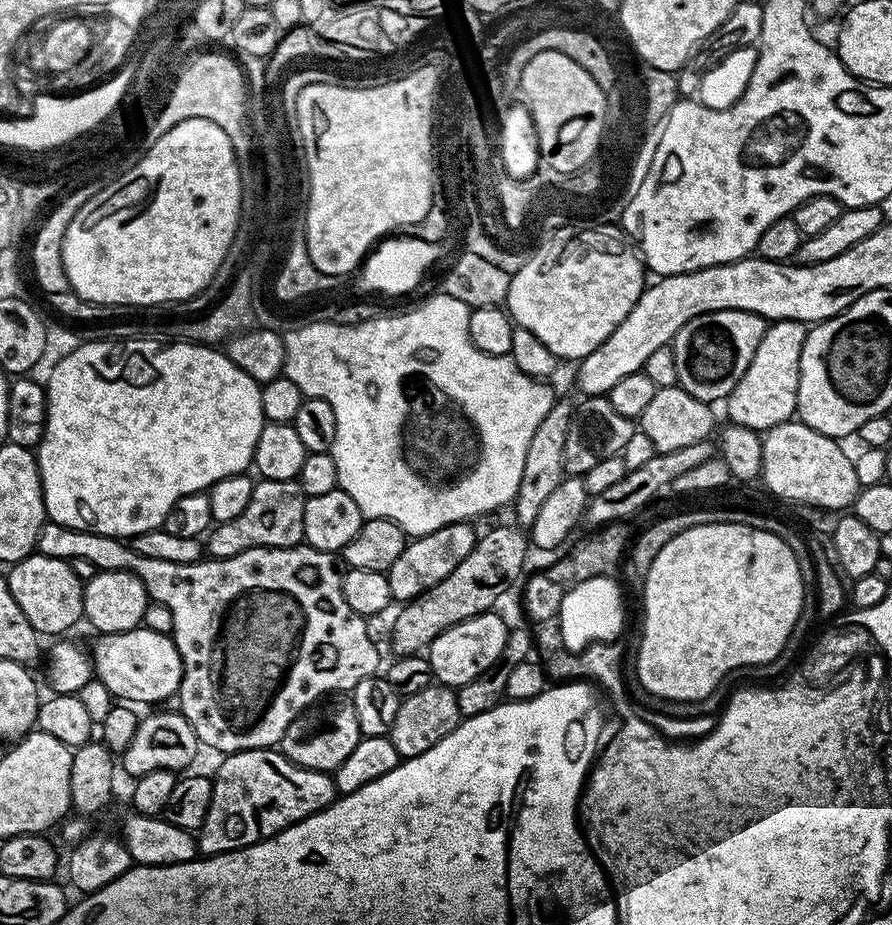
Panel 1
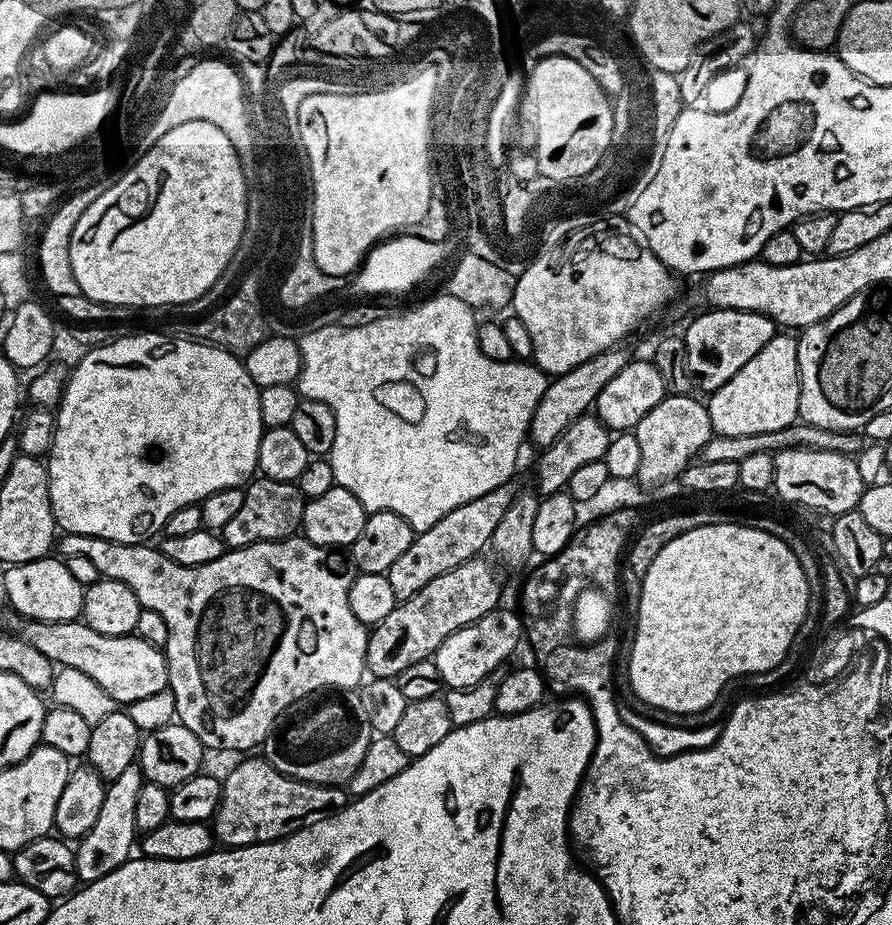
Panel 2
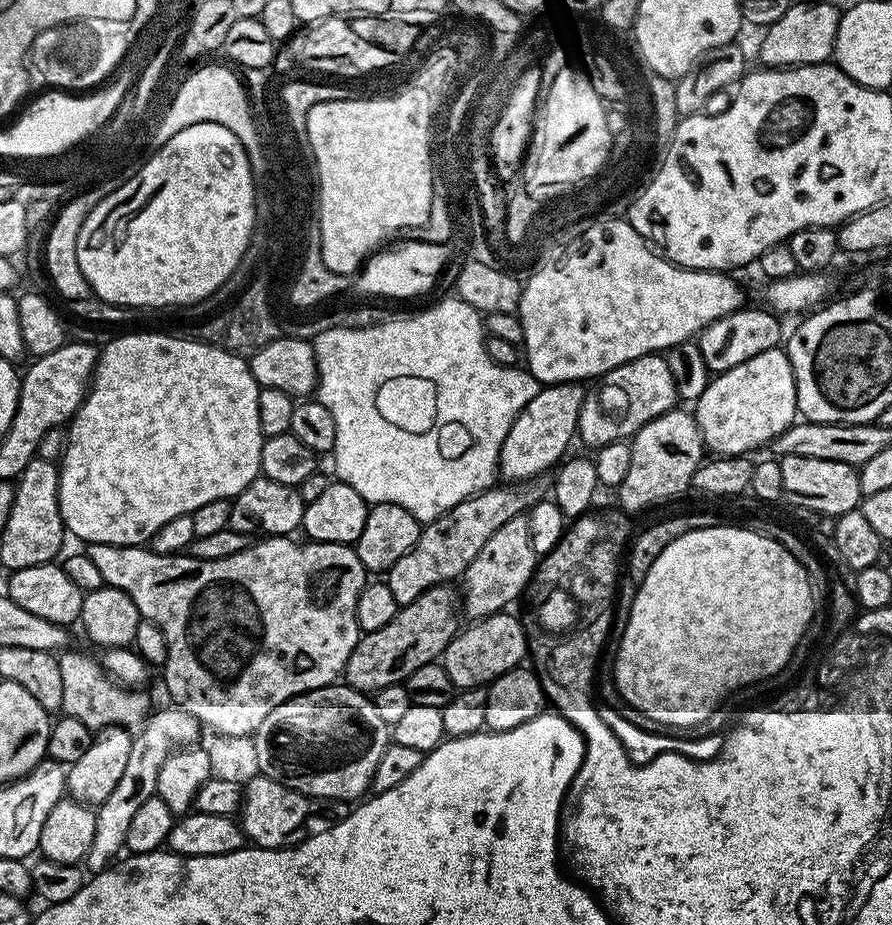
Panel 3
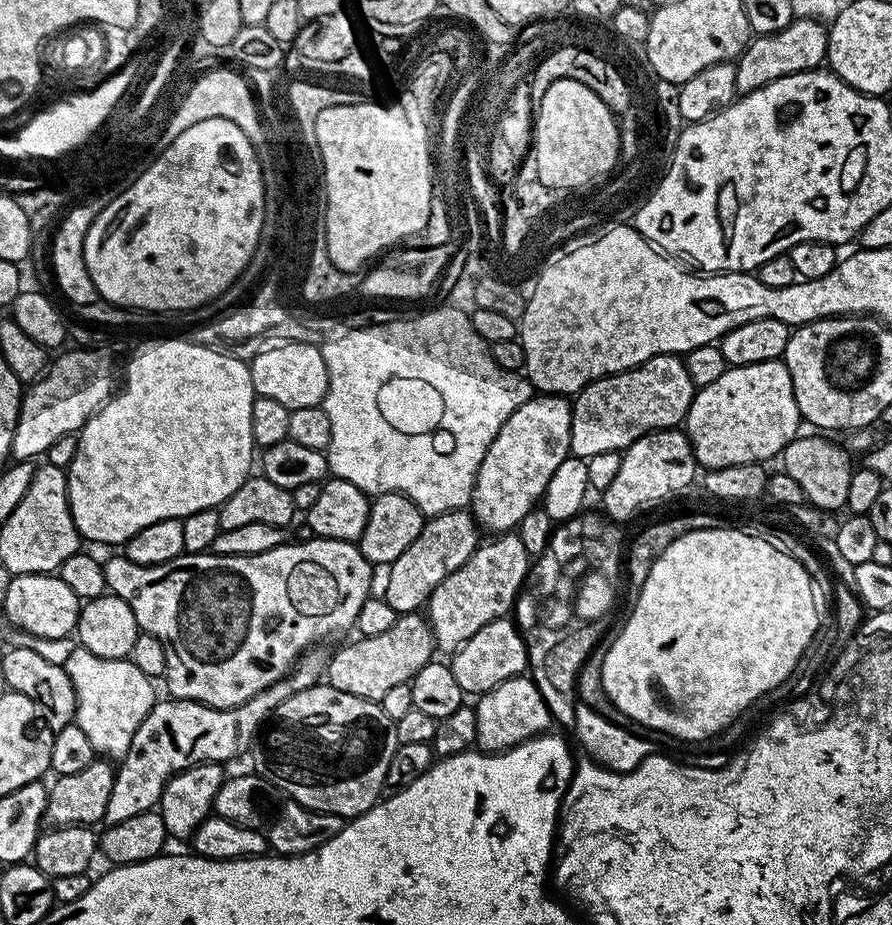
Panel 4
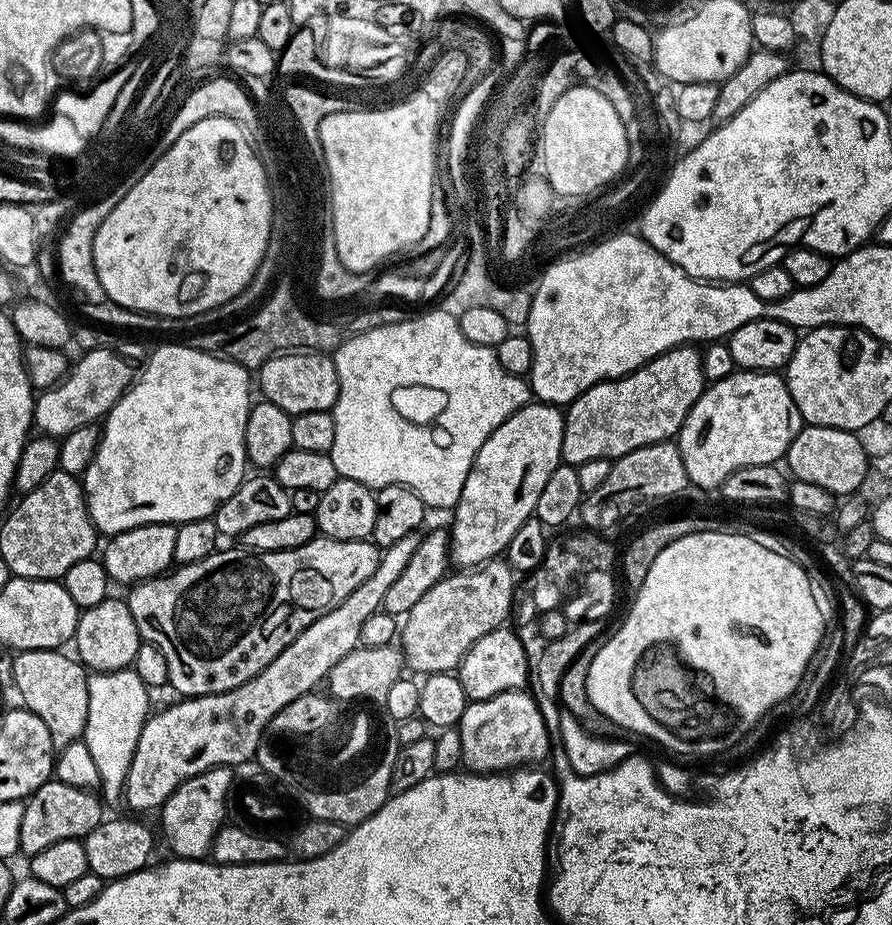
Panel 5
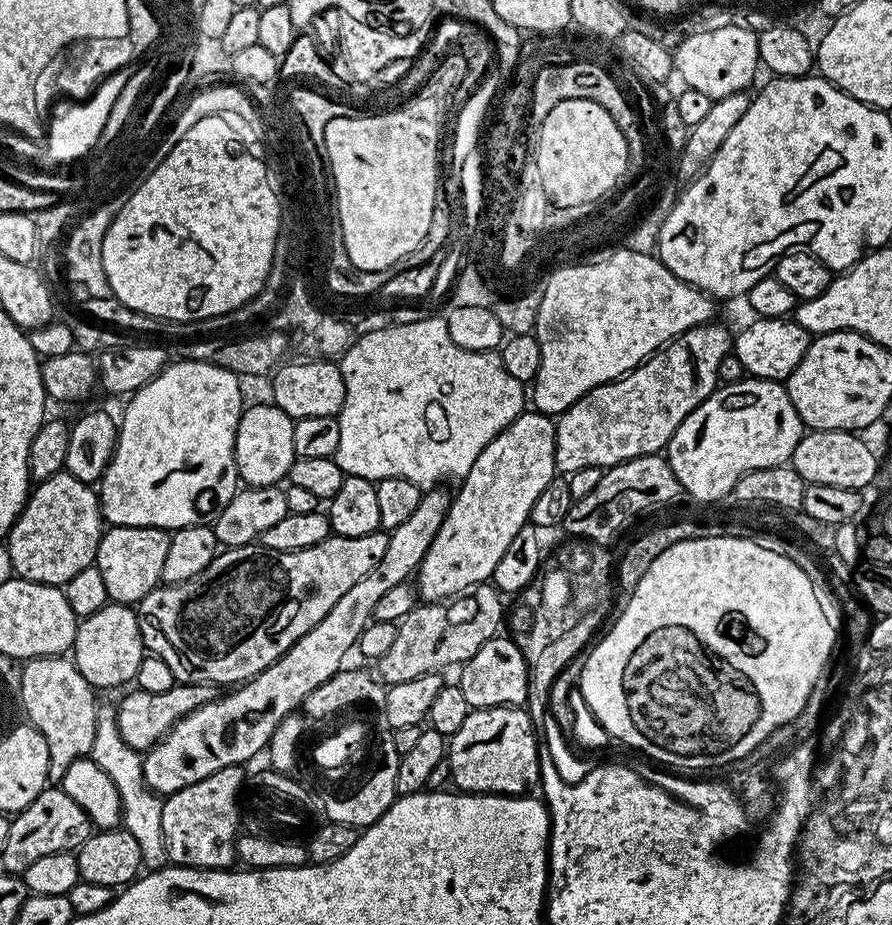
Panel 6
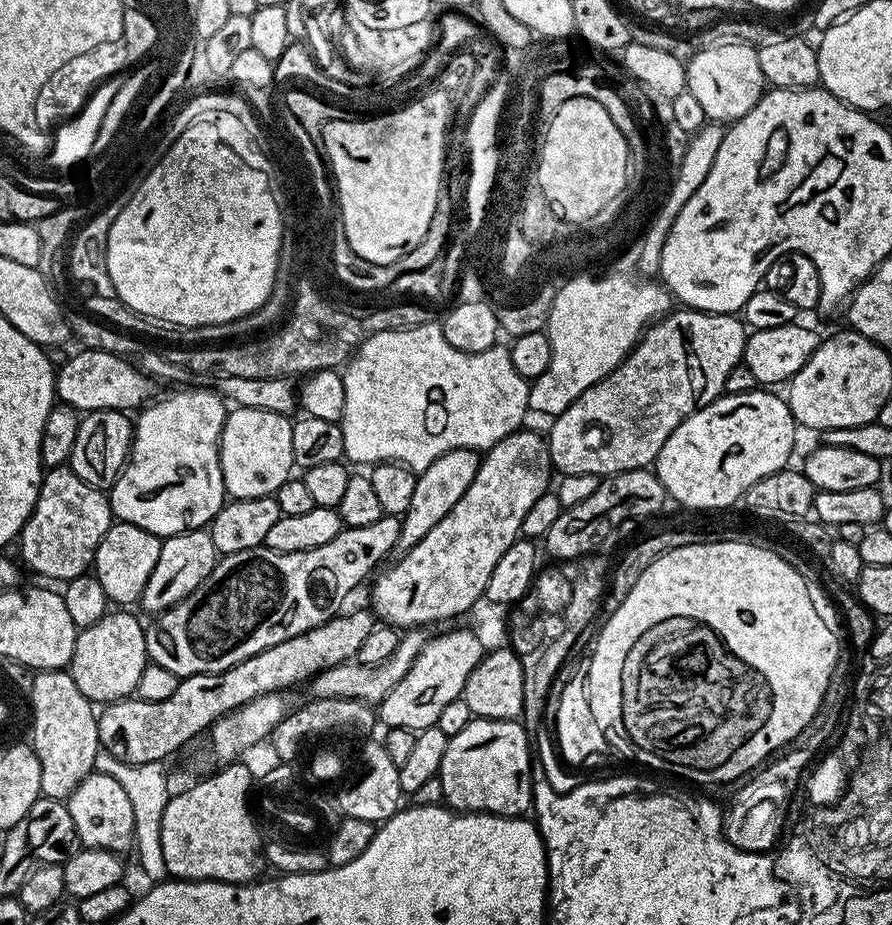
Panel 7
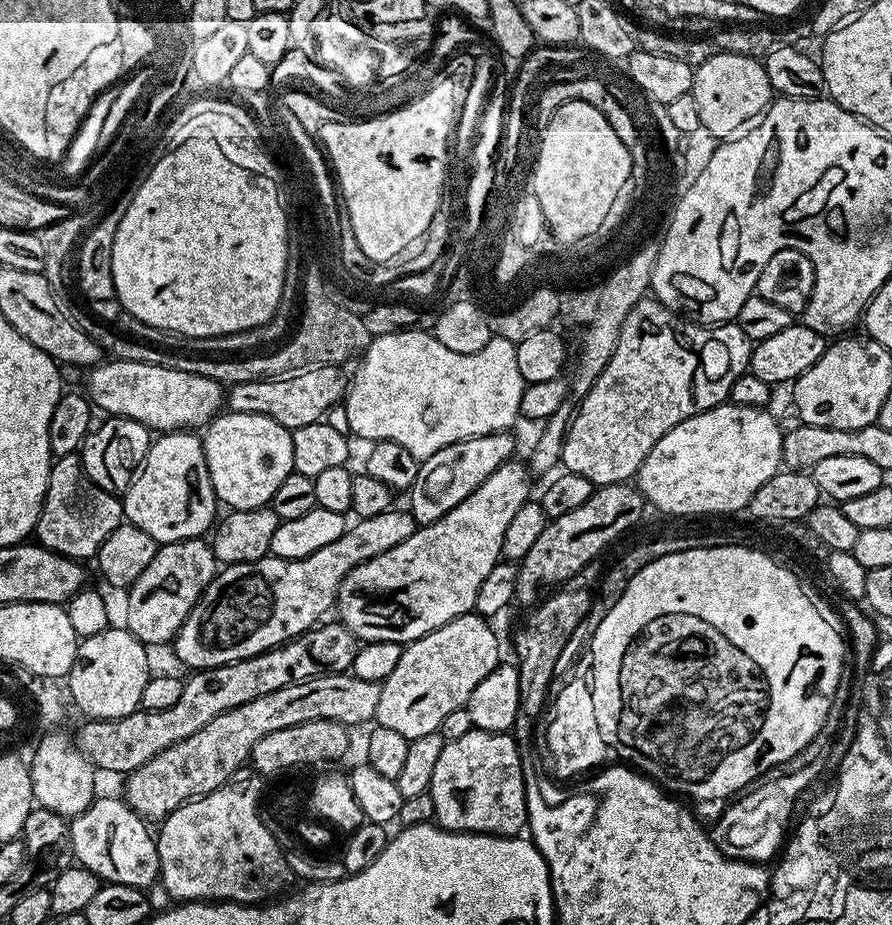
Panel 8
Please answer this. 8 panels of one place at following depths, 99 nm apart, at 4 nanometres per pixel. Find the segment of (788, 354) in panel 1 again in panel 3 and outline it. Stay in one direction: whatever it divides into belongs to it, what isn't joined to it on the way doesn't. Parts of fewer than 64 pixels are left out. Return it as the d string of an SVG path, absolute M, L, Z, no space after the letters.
M777 346L762 354L754 354L742 366L713 375L709 379L704 393L694 401L694 415L700 433L704 439L705 449L709 453L722 456L743 456L752 454L755 448L771 445L772 439L782 430L786 430L797 419L796 379L790 366L790 358L783 347Z

